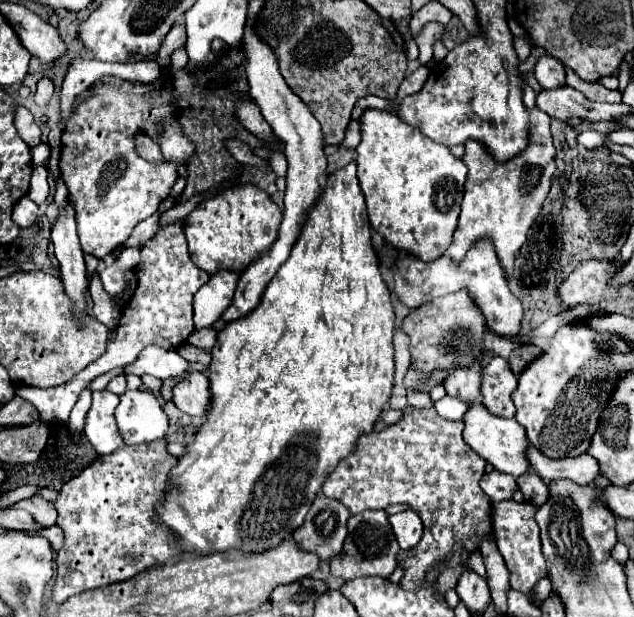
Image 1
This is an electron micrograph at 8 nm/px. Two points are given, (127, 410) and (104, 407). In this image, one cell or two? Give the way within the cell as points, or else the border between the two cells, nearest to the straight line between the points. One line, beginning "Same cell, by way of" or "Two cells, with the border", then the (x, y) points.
Two cells, with the border (119, 396), (119, 405), (116, 407), (115, 410), (115, 418), (120, 433), (124, 438), (125, 444)

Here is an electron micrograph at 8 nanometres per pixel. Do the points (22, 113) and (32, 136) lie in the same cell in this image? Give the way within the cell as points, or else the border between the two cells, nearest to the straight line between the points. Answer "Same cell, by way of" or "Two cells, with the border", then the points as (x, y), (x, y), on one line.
Same cell, by way of (23, 125)

